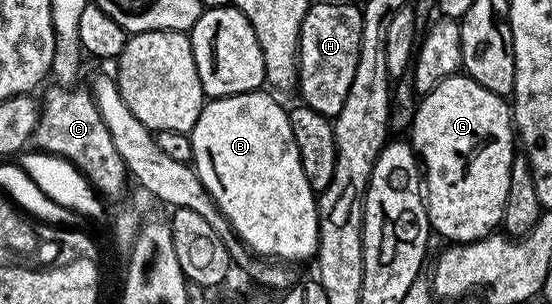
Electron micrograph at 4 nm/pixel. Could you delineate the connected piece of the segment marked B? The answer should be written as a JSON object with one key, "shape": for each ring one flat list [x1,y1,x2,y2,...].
{"shape":[[260,88,237,96,207,100,190,132,191,162,207,194,231,225,231,231,252,255,296,264,318,255,319,208,316,191,312,190,309,180,305,180,305,168,301,168,293,128,289,128,289,113,274,97,278,98]]}

